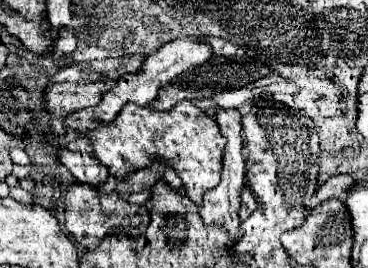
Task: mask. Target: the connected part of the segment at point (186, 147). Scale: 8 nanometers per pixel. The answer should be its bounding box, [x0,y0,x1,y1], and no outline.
[87,100,225,206]

